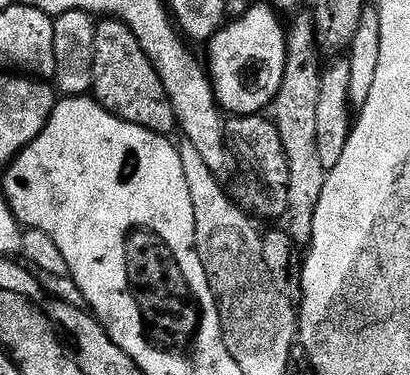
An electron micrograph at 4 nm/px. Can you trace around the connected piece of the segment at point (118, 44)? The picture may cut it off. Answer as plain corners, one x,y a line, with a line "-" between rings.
105,18
97,24
91,96
112,116
118,116
120,120
135,126
143,126
158,134
169,134
177,128
173,107
155,66
151,66
147,54
143,54
135,34
131,34
129,27
118,20

